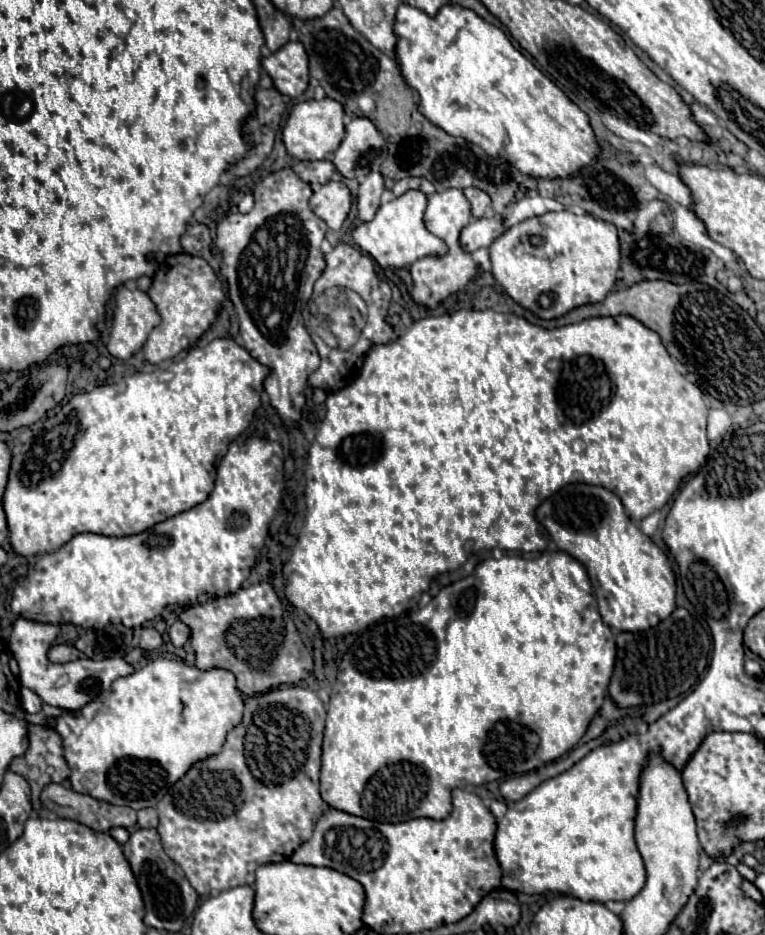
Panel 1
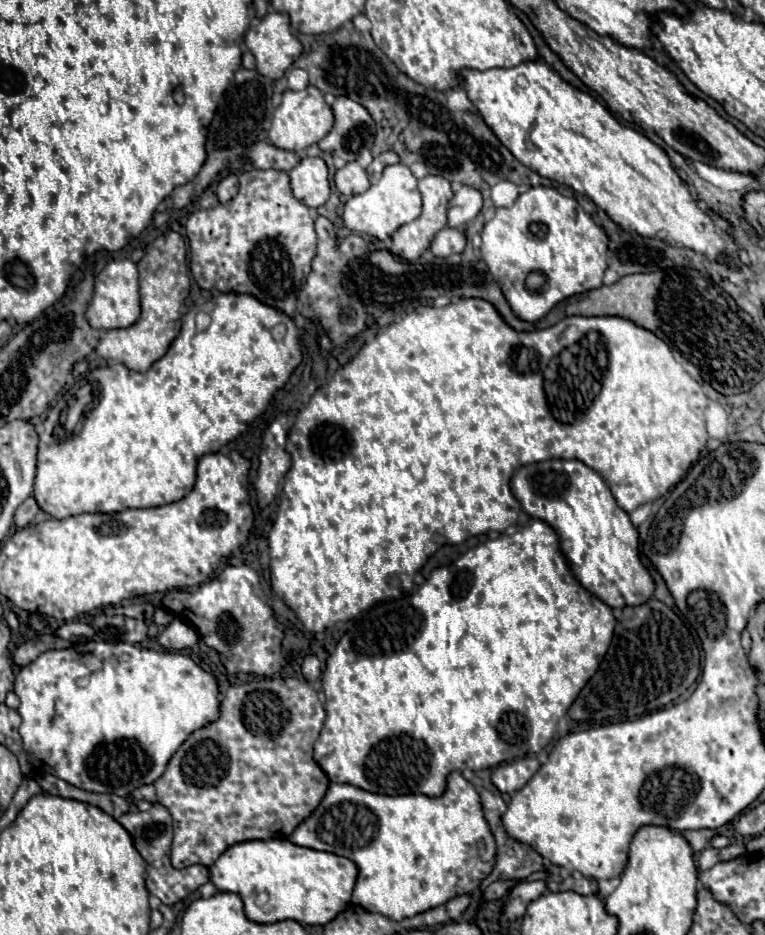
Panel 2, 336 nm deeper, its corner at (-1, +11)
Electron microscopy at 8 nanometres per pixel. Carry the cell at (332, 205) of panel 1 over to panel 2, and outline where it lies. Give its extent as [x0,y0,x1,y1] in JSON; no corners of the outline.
[289,158,331,208]

